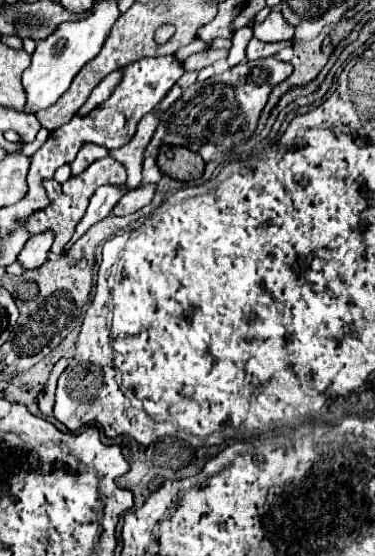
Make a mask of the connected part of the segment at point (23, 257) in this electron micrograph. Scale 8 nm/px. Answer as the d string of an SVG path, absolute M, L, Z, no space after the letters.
M52 232L30 236L30 240L24 244L22 252L18 254L18 262L22 264L22 268L24 270L40 268L48 260L48 252L50 252L52 242L54 242L54 234Z

